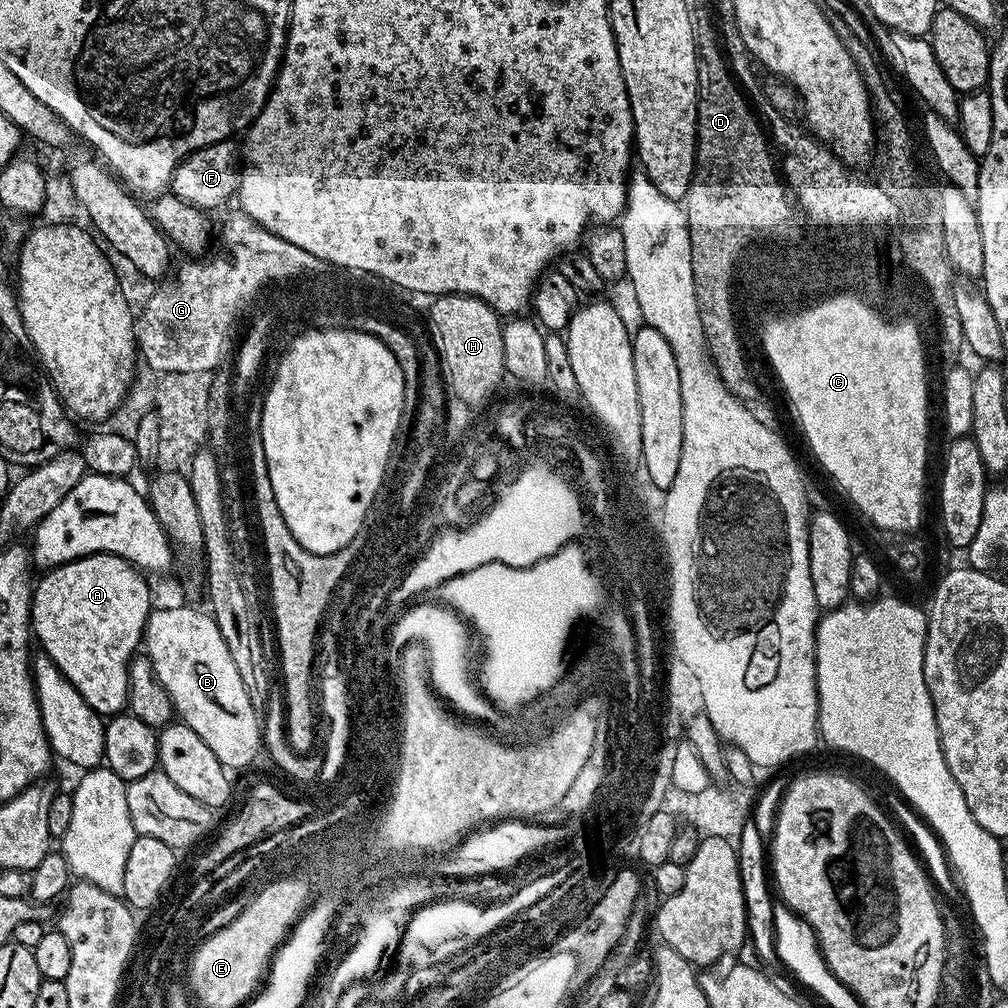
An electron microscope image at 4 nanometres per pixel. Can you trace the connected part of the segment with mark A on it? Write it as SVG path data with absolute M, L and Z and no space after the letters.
M95 552L93 556L84 556L80 560L71 560L65 564L59 564L57 568L47 569L44 576L35 581L32 589L32 626L31 631L34 633L34 640L41 644L43 655L49 656L58 666L58 670L86 698L86 702L94 709L101 718L111 718L117 714L123 713L128 706L128 666L132 663L132 657L137 655L144 639L144 627L148 621L148 616L154 610L151 602L149 581L142 575L141 569L132 564L129 560L123 560L122 557L116 556L113 552Z

